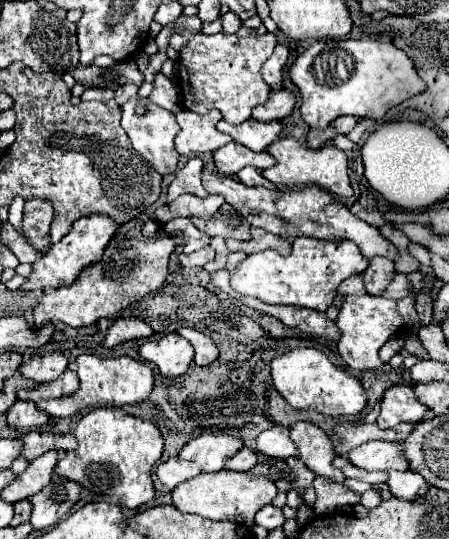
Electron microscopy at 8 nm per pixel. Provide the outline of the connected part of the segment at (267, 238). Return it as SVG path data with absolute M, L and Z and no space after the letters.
M251 227L251 234L252 240L242 242L242 249L246 255L262 252L266 248L272 248L284 256L288 256L292 252L292 244L286 238L264 232L261 227Z

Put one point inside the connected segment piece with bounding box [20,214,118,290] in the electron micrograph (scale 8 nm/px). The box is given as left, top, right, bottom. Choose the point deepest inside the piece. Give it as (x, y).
(64, 260)

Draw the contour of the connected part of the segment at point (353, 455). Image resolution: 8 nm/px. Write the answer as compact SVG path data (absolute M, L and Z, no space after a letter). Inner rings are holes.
M374 440L356 446L348 454L350 462L364 470L408 470L408 460L400 442Z

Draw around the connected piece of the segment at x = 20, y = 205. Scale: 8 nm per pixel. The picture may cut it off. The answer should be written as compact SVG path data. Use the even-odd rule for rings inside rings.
M17 196L13 199L12 204L9 208L8 221L15 227L15 229L23 236L22 230L22 218L24 211L25 201Z

